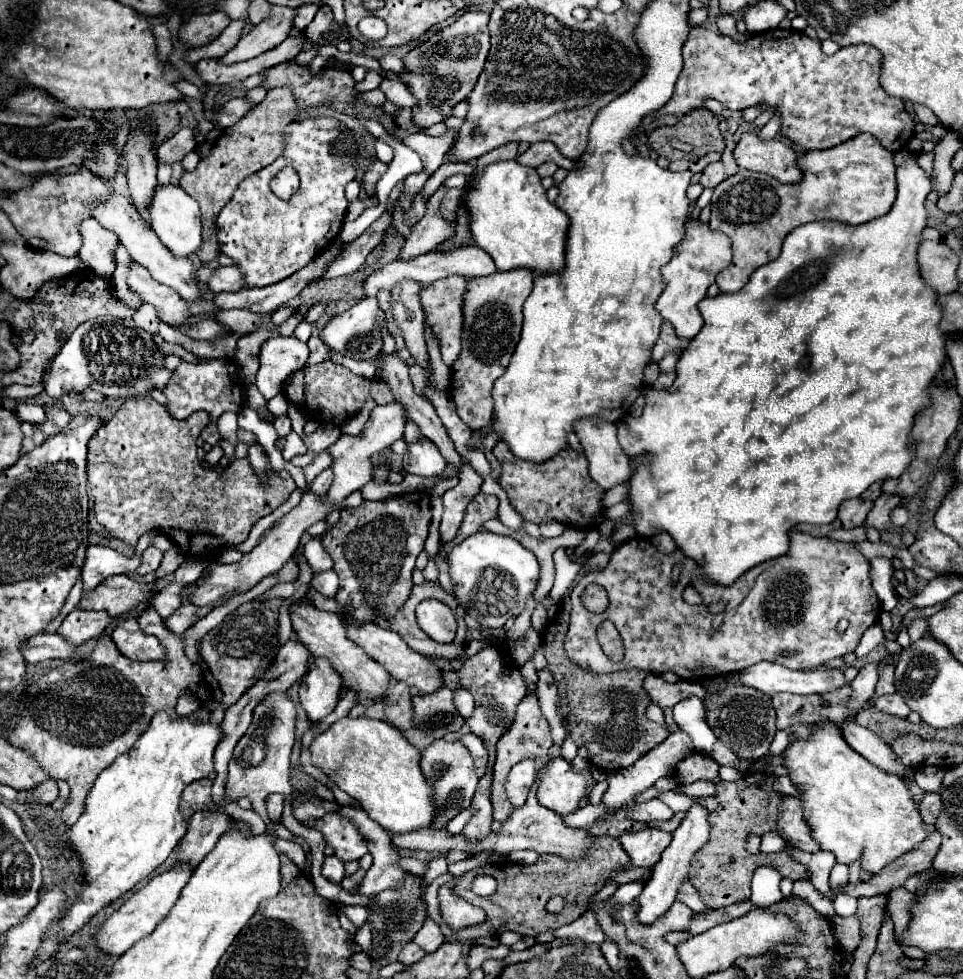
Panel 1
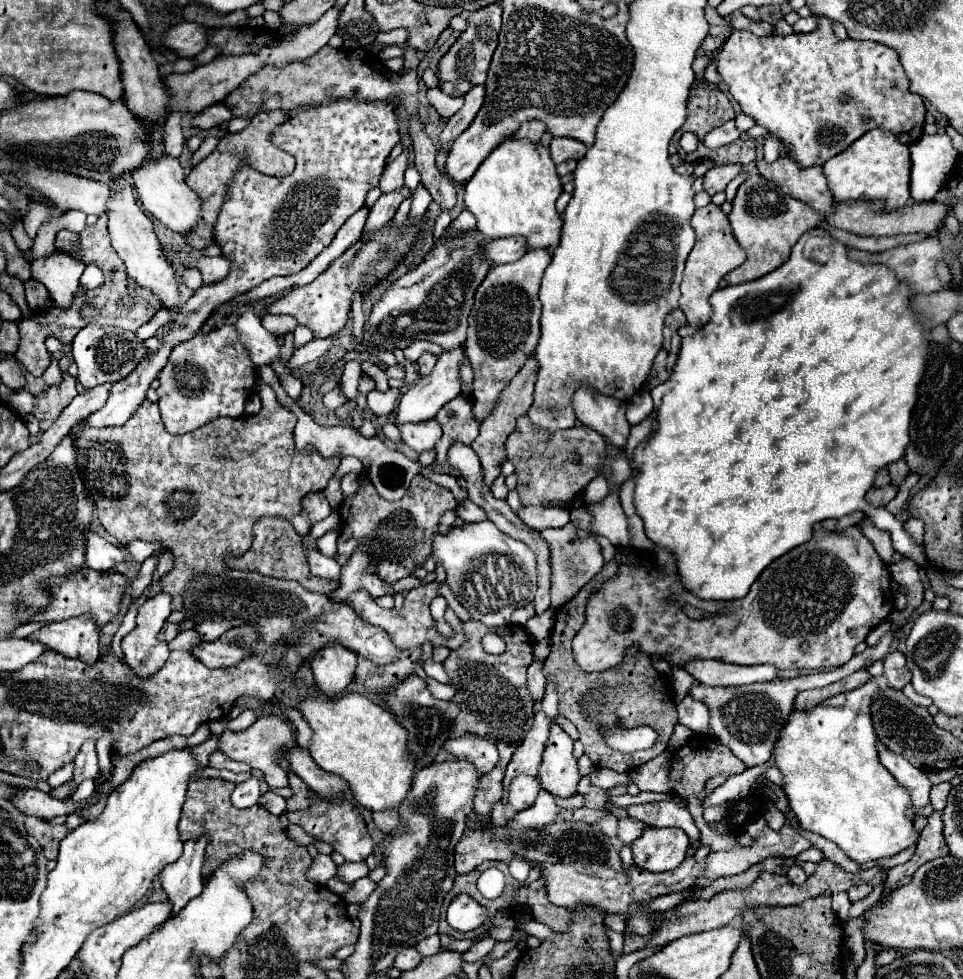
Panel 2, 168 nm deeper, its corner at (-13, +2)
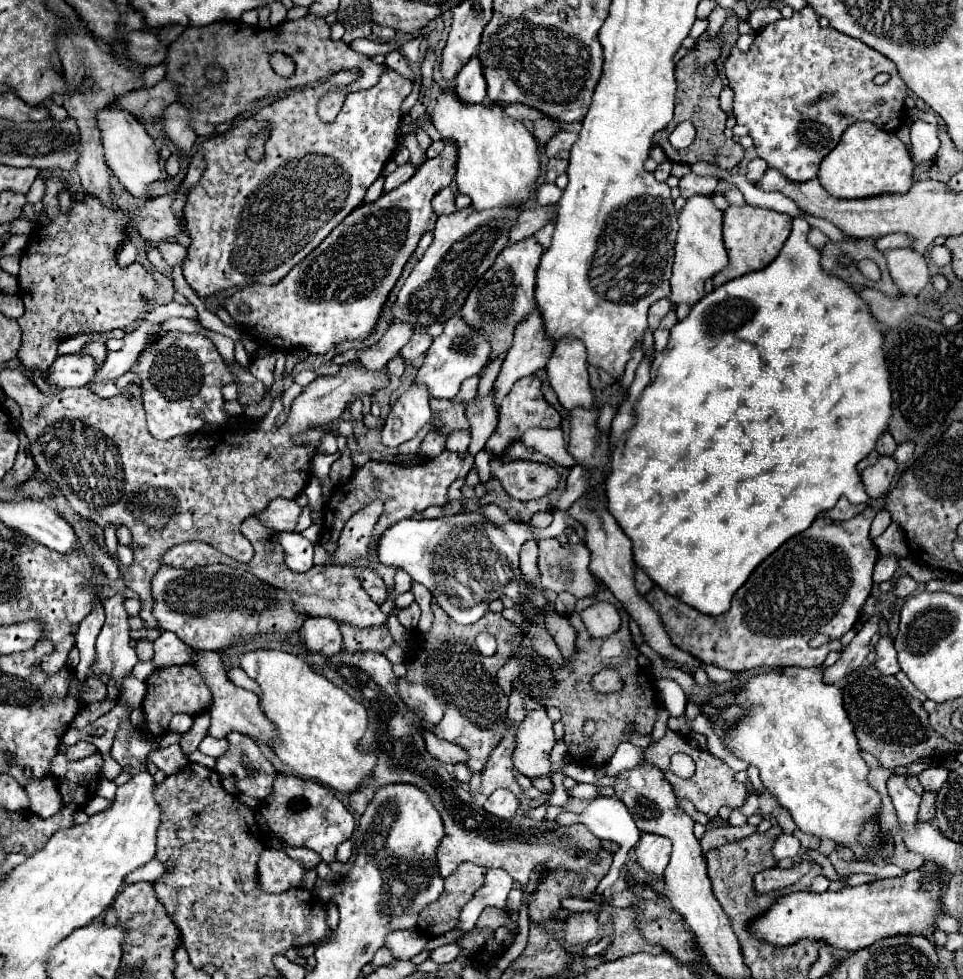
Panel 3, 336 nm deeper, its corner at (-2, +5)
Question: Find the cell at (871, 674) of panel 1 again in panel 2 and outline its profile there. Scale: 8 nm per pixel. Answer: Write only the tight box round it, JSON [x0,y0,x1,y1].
[772,682,918,864]

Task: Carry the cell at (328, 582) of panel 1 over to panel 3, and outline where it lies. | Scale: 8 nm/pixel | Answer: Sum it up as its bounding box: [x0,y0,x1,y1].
[279,533,313,571]

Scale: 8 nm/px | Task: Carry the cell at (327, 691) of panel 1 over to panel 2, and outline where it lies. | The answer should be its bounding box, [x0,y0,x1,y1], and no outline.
[312,642,358,696]

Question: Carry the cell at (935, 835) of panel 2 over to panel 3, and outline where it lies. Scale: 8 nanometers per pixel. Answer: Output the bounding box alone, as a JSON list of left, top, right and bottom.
[919,793,935,821]

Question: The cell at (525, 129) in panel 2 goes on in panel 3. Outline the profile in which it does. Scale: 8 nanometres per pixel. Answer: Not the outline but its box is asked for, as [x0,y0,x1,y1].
[505,105,543,121]

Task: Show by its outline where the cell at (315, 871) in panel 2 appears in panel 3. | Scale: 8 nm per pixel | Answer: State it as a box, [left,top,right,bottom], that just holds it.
[259,847,307,893]

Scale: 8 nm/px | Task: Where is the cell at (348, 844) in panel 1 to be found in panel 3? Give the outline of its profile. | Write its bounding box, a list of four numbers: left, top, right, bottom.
[259,773,355,861]

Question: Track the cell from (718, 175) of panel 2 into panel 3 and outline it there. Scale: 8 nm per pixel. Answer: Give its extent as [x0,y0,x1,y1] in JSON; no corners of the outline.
[679,173,719,199]

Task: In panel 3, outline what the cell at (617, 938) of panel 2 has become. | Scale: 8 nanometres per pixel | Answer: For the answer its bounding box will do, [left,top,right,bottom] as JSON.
[563,899,599,913]

